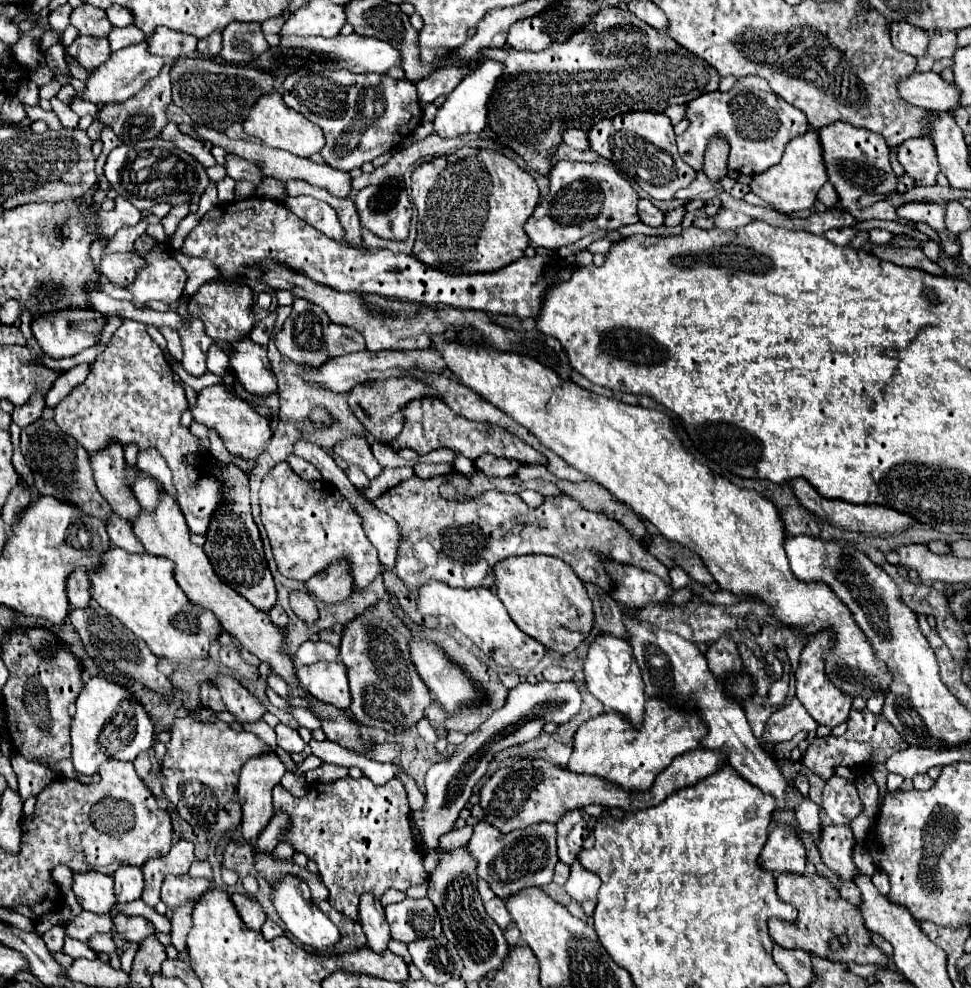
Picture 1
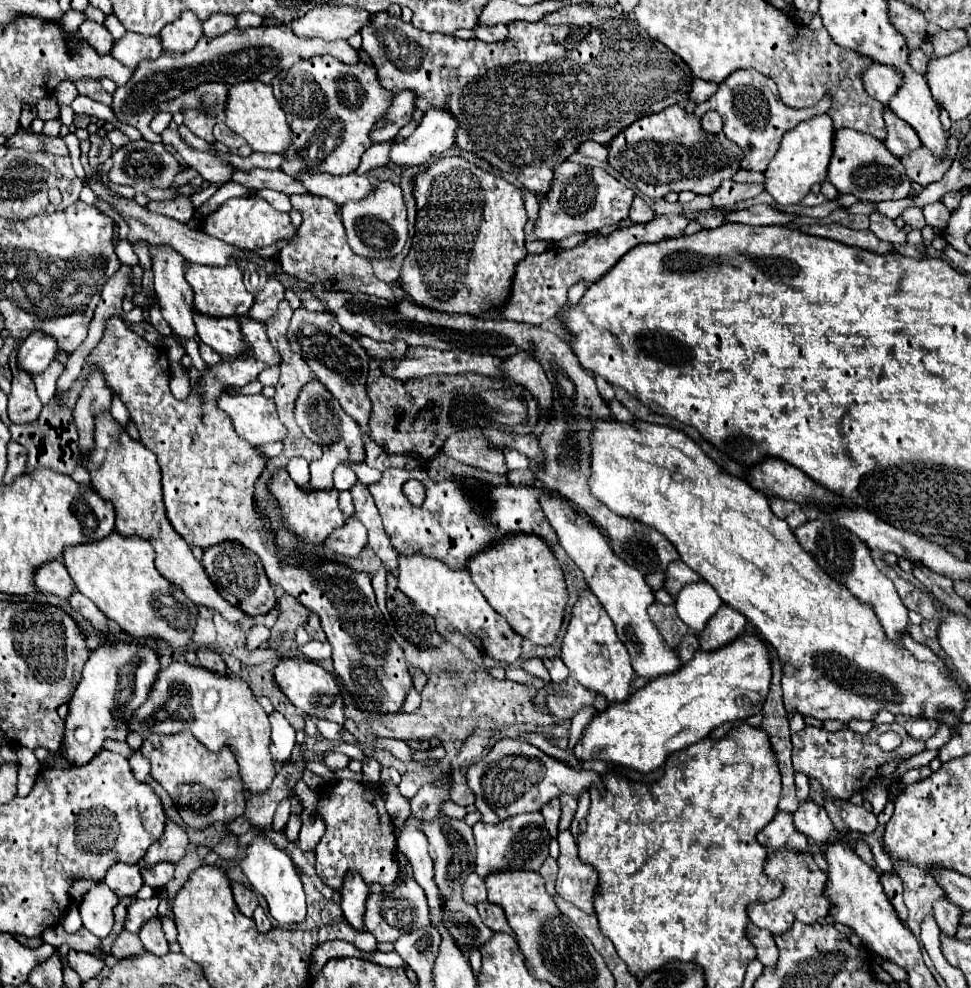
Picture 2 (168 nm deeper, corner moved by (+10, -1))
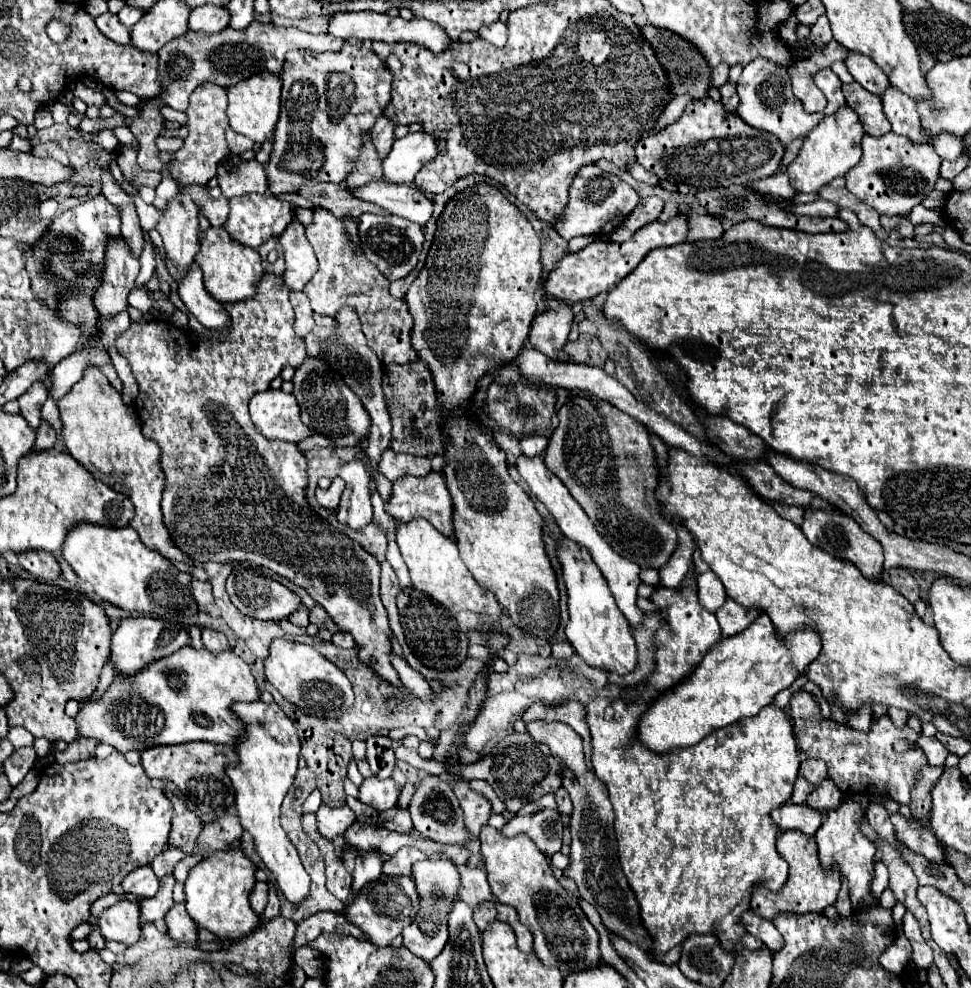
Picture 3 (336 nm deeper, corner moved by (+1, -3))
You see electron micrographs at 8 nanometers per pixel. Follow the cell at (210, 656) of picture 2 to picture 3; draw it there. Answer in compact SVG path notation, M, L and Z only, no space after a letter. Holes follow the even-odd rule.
M203 629L203 643L205 643L205 649L209 649L213 653L221 653L221 651L229 649L227 637L213 629Z

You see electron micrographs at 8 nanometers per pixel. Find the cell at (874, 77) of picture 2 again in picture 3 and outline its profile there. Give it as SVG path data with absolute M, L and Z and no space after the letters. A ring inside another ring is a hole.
M849 51L845 65L847 65L847 71L853 75L853 79L861 83L869 93L881 95L889 87L889 79L871 57L865 57L863 53L857 53L857 51Z

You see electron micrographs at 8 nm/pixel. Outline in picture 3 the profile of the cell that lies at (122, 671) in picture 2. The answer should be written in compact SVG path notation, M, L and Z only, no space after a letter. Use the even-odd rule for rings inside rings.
M151 615L127 617L121 621L121 625L117 627L111 639L111 659L115 663L115 673L133 675L141 671L145 665L149 665L151 661L175 653L177 649L187 645L187 641L189 641L189 633L179 623L171 623L167 619L159 619Z

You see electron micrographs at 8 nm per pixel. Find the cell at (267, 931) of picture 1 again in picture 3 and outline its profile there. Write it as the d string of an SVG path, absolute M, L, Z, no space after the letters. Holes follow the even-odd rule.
M269 881L269 903L265 907L263 919L269 921L269 919L273 919L277 915L279 915L279 895L277 895L277 887L273 885L273 881Z

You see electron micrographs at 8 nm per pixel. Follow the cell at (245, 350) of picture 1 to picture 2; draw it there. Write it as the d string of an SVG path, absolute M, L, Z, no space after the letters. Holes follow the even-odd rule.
M194 313L198 337L204 345L212 347L220 357L240 357L248 355L250 347L240 331L240 319L236 317L206 317Z

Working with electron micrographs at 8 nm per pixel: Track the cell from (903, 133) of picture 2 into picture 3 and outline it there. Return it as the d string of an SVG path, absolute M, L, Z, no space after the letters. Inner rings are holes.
M893 85L881 95L883 101L883 113L889 119L893 133L903 135L915 143L927 143L929 139L925 137L925 133L921 133L921 121L919 121L919 113L917 113L917 105L915 101L901 93L899 89L893 89Z

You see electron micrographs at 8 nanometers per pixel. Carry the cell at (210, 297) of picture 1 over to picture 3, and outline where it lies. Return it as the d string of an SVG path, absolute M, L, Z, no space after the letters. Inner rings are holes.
M209 227L207 231L199 233L201 237L201 249L195 257L195 261L203 269L203 283L205 289L211 293L221 303L235 303L245 297L253 297L257 281L261 279L263 273L263 259L255 249L249 249L247 245L241 245L225 233L225 229L215 229Z

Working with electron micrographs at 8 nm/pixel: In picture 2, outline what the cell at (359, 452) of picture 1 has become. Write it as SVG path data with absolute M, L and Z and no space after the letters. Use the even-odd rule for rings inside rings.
M314 379L310 381L298 395L296 399L296 423L300 425L302 433L312 439L314 443L318 443L322 447L322 457L318 461L310 463L310 487L312 489L332 489L334 481L332 481L332 471L336 469L336 465L340 463L362 463L365 458L364 451L364 435L362 429L358 427L358 423L348 417L340 403L326 391L326 387Z

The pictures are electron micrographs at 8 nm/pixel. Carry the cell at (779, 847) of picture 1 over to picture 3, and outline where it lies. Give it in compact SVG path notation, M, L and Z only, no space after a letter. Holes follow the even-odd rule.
M785 803L771 811L773 821L781 831L797 829L805 835L815 835L815 831L821 827L821 813L817 809L809 809L809 805L793 805Z

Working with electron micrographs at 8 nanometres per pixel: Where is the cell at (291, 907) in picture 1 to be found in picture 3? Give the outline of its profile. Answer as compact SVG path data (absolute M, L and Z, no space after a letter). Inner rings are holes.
M253 701L249 705L249 715L247 703L235 703L231 705L231 711L235 711L239 715L239 721L243 721L245 725L245 731L243 735L239 735L239 741L235 745L239 761L237 765L229 765L227 769L227 775L235 789L235 811L239 823L255 837L257 853L261 855L261 861L265 863L269 873L275 877L277 889L283 891L291 903L299 905L309 895L309 875L301 865L295 845L289 841L287 833L279 825L279 809L283 797L295 781L301 751L295 723L281 711L275 701Z

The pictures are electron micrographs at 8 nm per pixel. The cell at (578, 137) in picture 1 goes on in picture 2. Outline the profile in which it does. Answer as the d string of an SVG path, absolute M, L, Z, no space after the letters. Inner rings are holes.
M586 141L584 145L578 147L578 151L580 151L584 157L592 157L592 159L596 159L596 161L606 161L606 147L600 145L600 143Z

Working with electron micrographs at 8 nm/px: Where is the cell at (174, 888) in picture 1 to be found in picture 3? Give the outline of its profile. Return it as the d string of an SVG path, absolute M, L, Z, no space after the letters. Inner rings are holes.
M163 849L153 861L151 861L151 867L155 871L155 875L161 879L165 875L169 875L173 871L173 867L183 859L183 851L181 849Z

